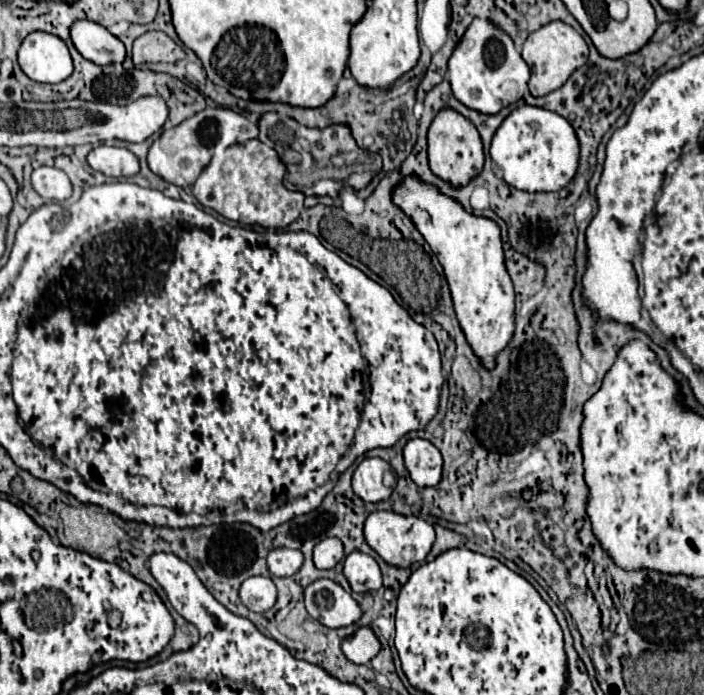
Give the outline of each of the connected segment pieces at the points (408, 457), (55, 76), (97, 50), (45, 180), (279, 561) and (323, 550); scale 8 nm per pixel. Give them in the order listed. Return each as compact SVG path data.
M410 439L406 443L404 465L418 487L434 487L442 479L442 455L426 439Z
M42 31L26 35L18 49L18 63L22 71L38 83L60 83L72 73L72 57L66 43Z
M76 21L70 29L70 37L78 53L96 65L124 63L126 59L124 43L94 21Z
M38 167L32 173L34 191L52 201L66 201L72 195L72 183L68 175L56 167Z
M280 547L268 555L268 569L276 577L290 577L302 567L302 561L304 557L298 549Z
M328 537L314 547L314 565L318 569L332 569L340 559L344 559L344 545L336 537Z

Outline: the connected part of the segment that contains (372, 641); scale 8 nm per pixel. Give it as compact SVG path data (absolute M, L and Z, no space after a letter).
M360 627L354 635L346 637L342 641L342 653L348 661L356 665L370 663L380 651L380 641L376 639L374 631L370 627Z

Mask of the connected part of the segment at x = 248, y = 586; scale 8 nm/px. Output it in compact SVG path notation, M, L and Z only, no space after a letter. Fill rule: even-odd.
M248 577L240 587L242 603L254 613L266 613L276 603L276 585L270 577Z

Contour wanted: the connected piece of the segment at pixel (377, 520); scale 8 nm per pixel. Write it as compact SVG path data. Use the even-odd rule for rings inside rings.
M376 511L366 519L364 535L368 545L392 567L410 567L412 563L420 563L432 549L434 543L434 527L420 517L404 517L394 511ZM412 547L412 557L406 557L406 549Z

